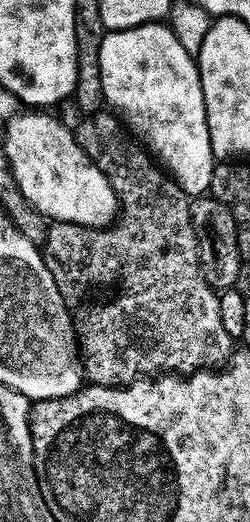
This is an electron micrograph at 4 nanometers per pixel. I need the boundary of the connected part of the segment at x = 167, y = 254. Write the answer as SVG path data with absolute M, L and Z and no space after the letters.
M99 111L83 116L81 120L82 122L76 125L78 146L89 155L90 162L96 167L100 167L100 171L108 179L112 191L118 197L120 212L114 224L108 225L104 229L89 229L76 223L55 221L46 230L46 242L41 246L41 250L44 263L48 267L48 271L52 271L52 279L56 279L56 287L60 291L67 309L70 310L70 320L74 322L74 335L78 342L80 364L84 370L85 380L91 385L121 387L143 375L158 375L163 371L170 375L189 375L225 366L226 362L230 360L232 339L228 335L228 331L224 331L224 323L220 323L219 294L206 282L202 268L198 266L198 240L190 218L191 198L187 197L185 191L155 164L151 154L127 132L123 122L113 112Z

